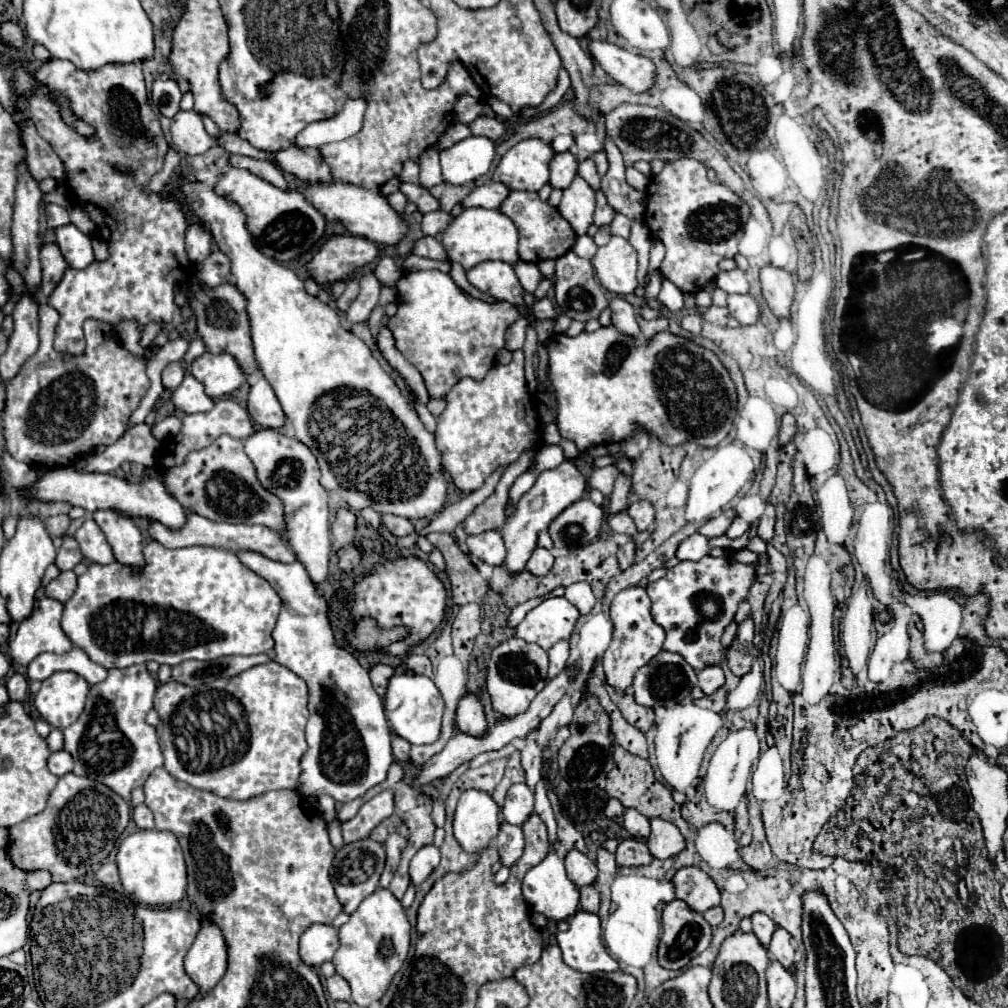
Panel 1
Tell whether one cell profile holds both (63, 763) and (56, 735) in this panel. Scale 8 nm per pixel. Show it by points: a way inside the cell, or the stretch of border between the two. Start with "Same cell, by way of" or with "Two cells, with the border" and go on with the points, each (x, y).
Two cells, with the border (52, 753), (60, 752), (62, 749), (64, 749)

